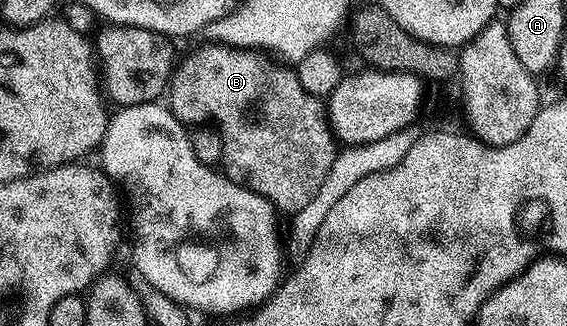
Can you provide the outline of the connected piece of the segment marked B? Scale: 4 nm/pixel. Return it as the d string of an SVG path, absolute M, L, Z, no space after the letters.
M206 45L174 67L169 83L169 109L175 114L176 123L188 122L188 127L195 128L210 123L210 118L219 118L217 129L223 141L222 173L246 190L268 198L276 211L294 216L313 200L313 196L317 196L317 192L321 192L321 184L325 184L325 176L329 176L329 168L333 168L337 153L337 139L327 122L324 103L301 88L301 80L290 65L270 62L267 59L270 57L258 50Z

